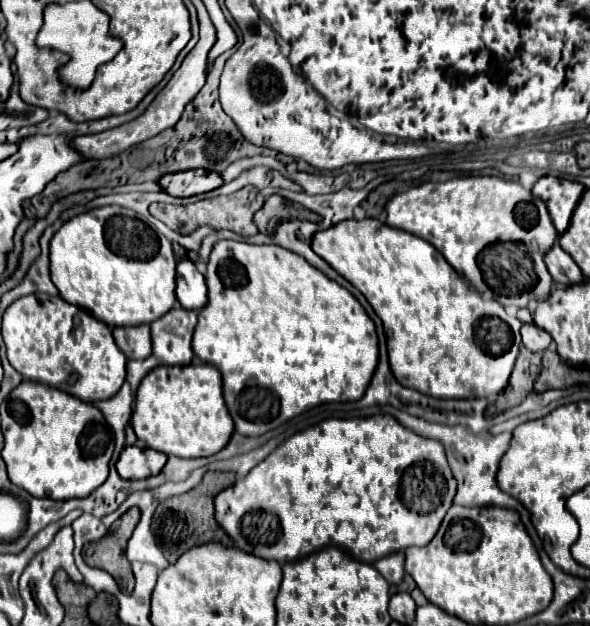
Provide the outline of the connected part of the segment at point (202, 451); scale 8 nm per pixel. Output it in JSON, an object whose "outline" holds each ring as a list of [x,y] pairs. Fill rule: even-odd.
{"outline":[[[213,365],[157,367],[149,371],[135,393],[131,427],[137,439],[165,455],[209,457],[221,451],[233,433],[233,419],[221,393],[221,373]]]}

